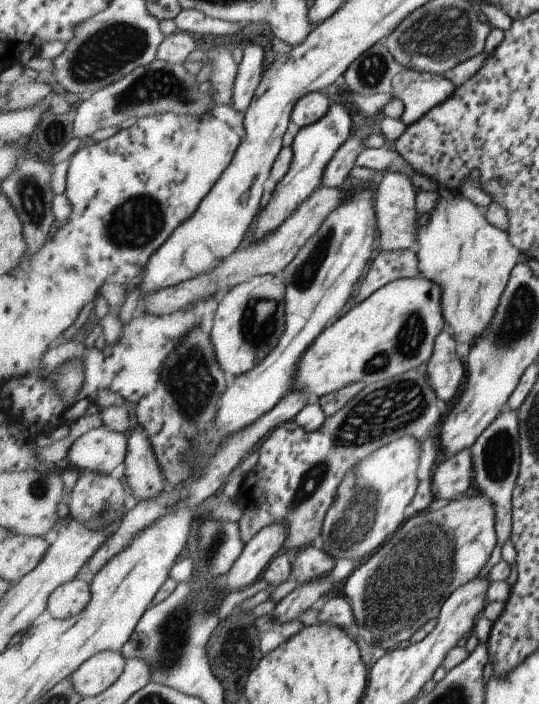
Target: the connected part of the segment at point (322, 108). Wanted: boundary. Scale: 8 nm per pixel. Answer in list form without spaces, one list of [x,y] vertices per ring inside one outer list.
[[[313,91],[297,101],[292,112],[292,122],[301,129],[314,125],[329,112],[332,104],[323,92]]]

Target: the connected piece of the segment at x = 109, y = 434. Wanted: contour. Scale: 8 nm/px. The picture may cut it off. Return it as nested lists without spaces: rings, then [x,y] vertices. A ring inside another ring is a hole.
[[[102,426],[77,437],[65,460],[80,472],[93,471],[111,475],[120,473],[127,454],[127,436]]]

